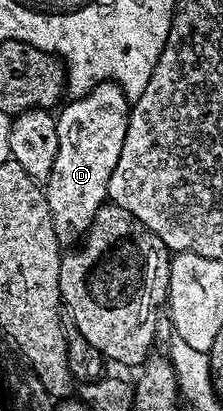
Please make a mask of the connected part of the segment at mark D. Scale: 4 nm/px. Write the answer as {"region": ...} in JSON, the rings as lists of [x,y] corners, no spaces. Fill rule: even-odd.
{"region":[[[109,81],[96,84],[87,95],[71,98],[69,102],[56,115],[56,161],[50,178],[44,183],[56,237],[62,245],[77,244],[92,225],[102,204],[107,202],[108,181],[112,169],[116,169],[116,161],[120,161],[120,149],[124,149],[132,106],[120,85]]]}

